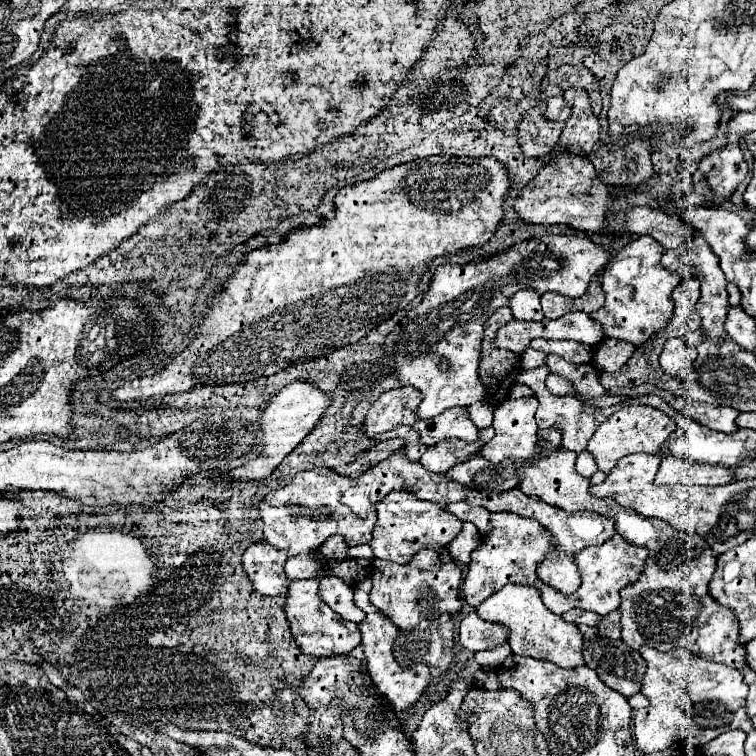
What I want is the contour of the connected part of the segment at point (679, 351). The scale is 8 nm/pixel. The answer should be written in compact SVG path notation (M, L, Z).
M668 339L660 353L660 367L674 377L682 367L696 361L696 357L698 357L698 351L690 347L684 339Z

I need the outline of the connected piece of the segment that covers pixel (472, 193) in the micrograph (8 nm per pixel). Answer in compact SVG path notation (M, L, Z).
M492 155L418 159L386 169L356 187L344 187L336 195L334 219L314 227L300 227L282 243L244 255L226 289L210 303L202 333L182 341L178 357L168 357L168 367L160 373L126 383L114 391L114 397L118 401L148 399L204 385L228 385L228 381L254 383L254 379L274 379L286 367L314 363L314 359L322 359L330 351L360 343L376 325L396 315L418 295L418 283L434 257L486 245L492 239L504 219L502 205L510 187L512 181L506 169Z

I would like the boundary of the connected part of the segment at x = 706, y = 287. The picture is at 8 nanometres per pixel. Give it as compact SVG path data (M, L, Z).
M698 233L688 245L684 245L684 249L670 249L662 255L662 267L678 273L678 277L698 277L702 281L702 297L698 301L698 313L702 317L704 323L704 333L716 341L726 339L726 331L724 331L724 321L726 321L726 313L728 313L728 293L726 293L726 277L720 269L720 259L718 255L714 255L714 251L710 249L710 245L704 241L704 237Z

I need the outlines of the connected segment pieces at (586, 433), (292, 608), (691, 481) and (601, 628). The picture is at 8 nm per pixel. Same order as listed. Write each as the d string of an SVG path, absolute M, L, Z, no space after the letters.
M546 365L542 367L536 367L536 369L530 369L530 371L522 371L518 373L518 383L524 383L528 387L532 387L536 391L536 399L540 401L540 407L536 411L536 423L540 429L546 429L546 427L556 427L562 435L562 447L566 451L574 451L574 453L580 453L584 451L588 439L594 435L594 431L598 429L598 425L608 419L614 411L618 411L622 405L612 405L612 407L606 407L606 409L594 409L586 403L582 403L580 399L576 397L554 397L546 391L546 375L550 373L550 369Z
M302 579L302 581L290 581L288 585L288 601L286 601L286 617L292 629L292 635L302 647L306 655L316 657L334 657L334 655L346 655L354 647L360 645L360 629L352 621L344 621L338 617L320 597L318 597L318 579Z
M664 457L656 473L656 485L728 485L734 481L732 467L718 467L706 463L690 463L680 457Z
M612 611L610 615L602 617L600 623L596 625L598 633L602 637L608 637L608 639L620 639L620 611Z

